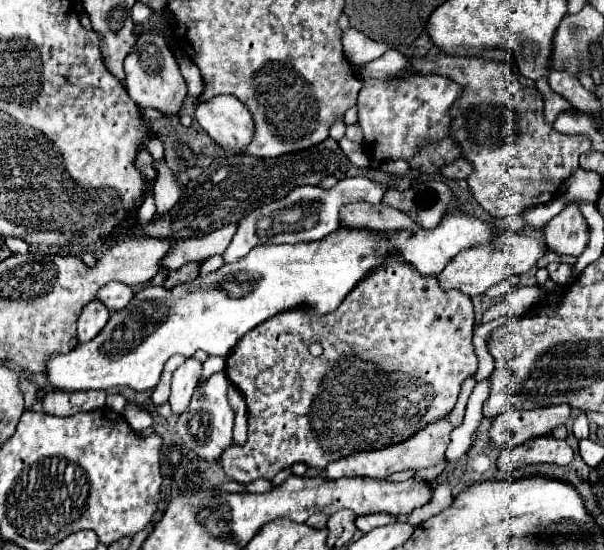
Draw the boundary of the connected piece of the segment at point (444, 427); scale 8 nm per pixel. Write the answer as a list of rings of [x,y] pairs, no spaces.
[[[444,415],[438,421],[428,423],[424,429],[416,431],[410,439],[404,439],[402,443],[384,447],[384,449],[372,449],[372,451],[360,451],[348,457],[342,457],[334,463],[330,463],[326,467],[326,475],[330,479],[340,479],[340,477],[374,477],[374,479],[384,479],[390,473],[396,471],[418,471],[418,469],[426,469],[426,467],[434,467],[446,461],[446,449],[450,445],[450,433],[452,433],[452,423],[450,423],[450,415]]]

